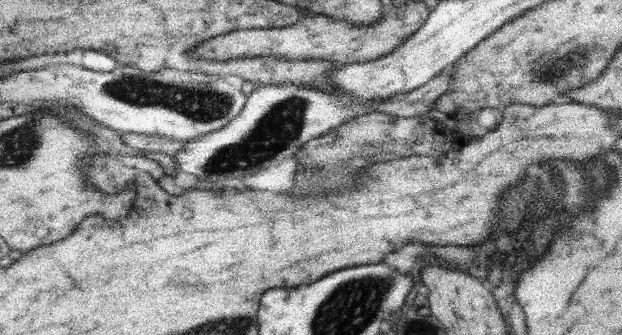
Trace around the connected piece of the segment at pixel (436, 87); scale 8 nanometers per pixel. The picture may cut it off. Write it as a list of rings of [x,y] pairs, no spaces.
[[[449,65],[447,68],[441,70],[440,73],[437,73],[431,81],[427,82],[427,84],[421,85],[421,88],[417,88],[417,90],[412,90],[411,92],[396,94],[386,100],[378,101],[377,103],[374,103],[372,109],[370,107],[365,112],[362,112],[362,114],[366,115],[369,112],[380,112],[405,118],[425,115],[432,109],[433,102],[435,102],[449,88],[451,77],[452,65]]]

